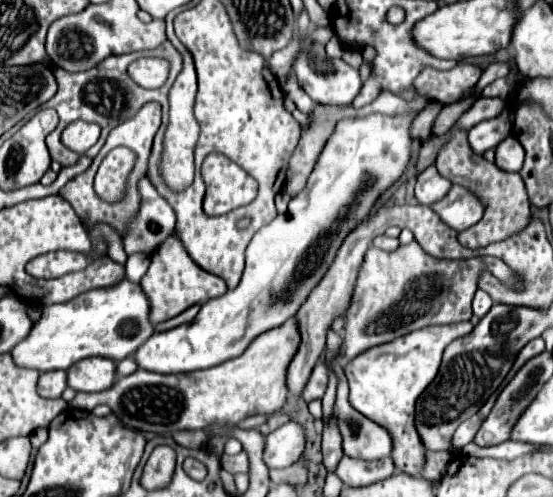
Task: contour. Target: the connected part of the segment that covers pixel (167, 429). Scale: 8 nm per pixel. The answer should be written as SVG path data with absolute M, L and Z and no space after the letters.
M290 318L290 322L260 334L254 342L250 342L250 350L246 350L246 354L240 354L230 362L188 372L186 376L136 370L130 376L118 378L110 390L94 394L78 392L70 406L92 410L98 404L106 404L124 426L160 436L172 436L176 430L206 430L210 424L238 424L246 416L274 414L284 406L288 396L286 370L298 352L298 346L298 322L296 318Z

